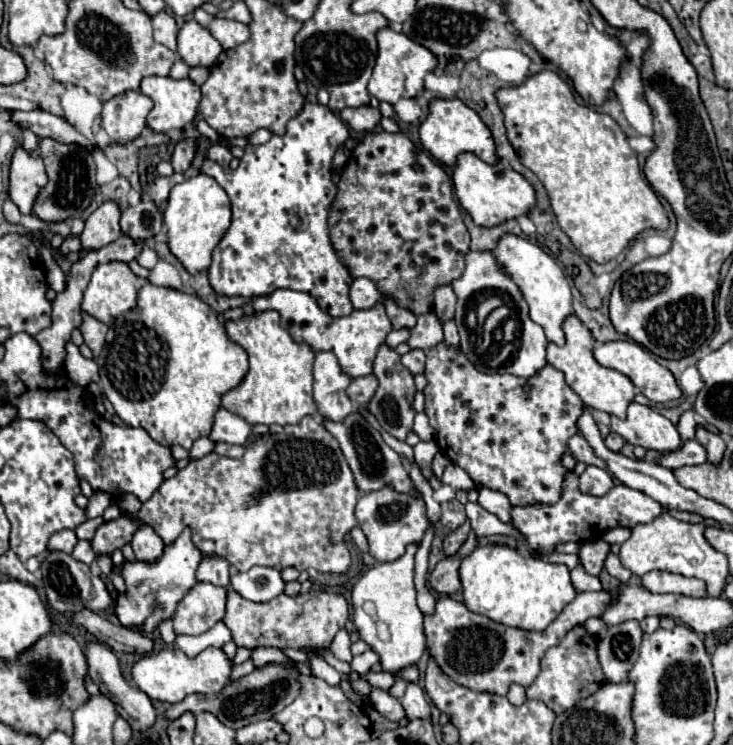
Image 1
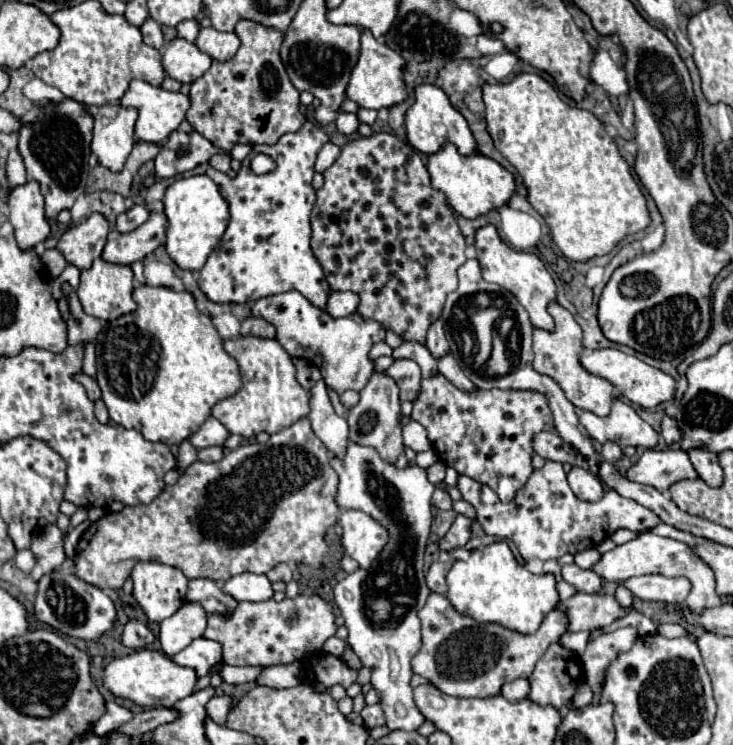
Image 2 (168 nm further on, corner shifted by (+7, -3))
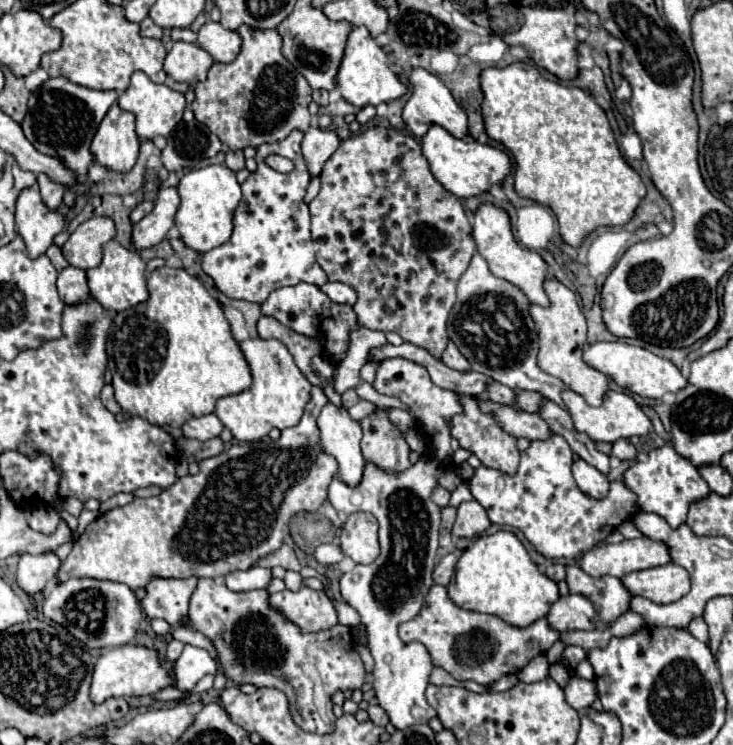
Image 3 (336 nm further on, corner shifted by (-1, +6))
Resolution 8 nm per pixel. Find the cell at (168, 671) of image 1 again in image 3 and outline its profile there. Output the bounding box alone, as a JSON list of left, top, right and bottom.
[91,644,175,704]

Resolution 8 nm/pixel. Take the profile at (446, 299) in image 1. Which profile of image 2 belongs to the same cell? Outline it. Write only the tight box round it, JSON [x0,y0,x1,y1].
[427,319,449,359]

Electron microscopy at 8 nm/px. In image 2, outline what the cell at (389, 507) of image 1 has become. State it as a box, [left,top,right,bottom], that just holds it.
[339,511,387,569]

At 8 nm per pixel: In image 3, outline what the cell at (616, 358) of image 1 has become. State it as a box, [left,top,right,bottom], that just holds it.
[583,342,687,398]

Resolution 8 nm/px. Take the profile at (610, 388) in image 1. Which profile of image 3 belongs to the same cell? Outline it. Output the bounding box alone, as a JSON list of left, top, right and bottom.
[531,276,611,406]

